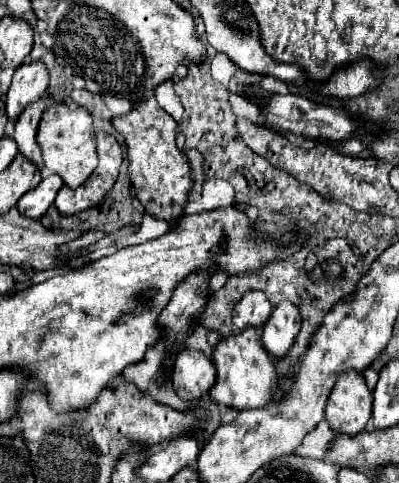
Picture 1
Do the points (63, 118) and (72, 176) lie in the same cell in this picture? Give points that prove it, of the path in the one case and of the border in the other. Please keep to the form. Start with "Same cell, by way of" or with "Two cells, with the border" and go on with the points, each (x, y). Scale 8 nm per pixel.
Same cell, by way of (70, 147)

